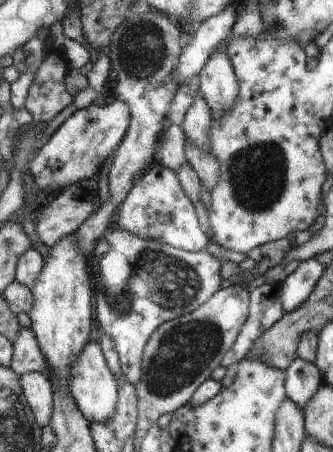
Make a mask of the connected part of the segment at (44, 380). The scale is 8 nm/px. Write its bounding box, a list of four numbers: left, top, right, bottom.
[19,371,53,426]

